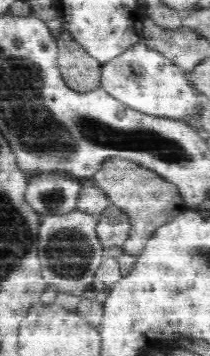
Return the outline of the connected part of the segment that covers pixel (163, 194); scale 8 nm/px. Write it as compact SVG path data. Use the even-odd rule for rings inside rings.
M113 157L105 161L93 177L98 186L108 192L112 203L118 204L122 210L130 214L130 220L132 220L130 237L122 245L124 251L129 254L139 255L161 225L188 209L176 185L162 177L162 174L135 161Z

